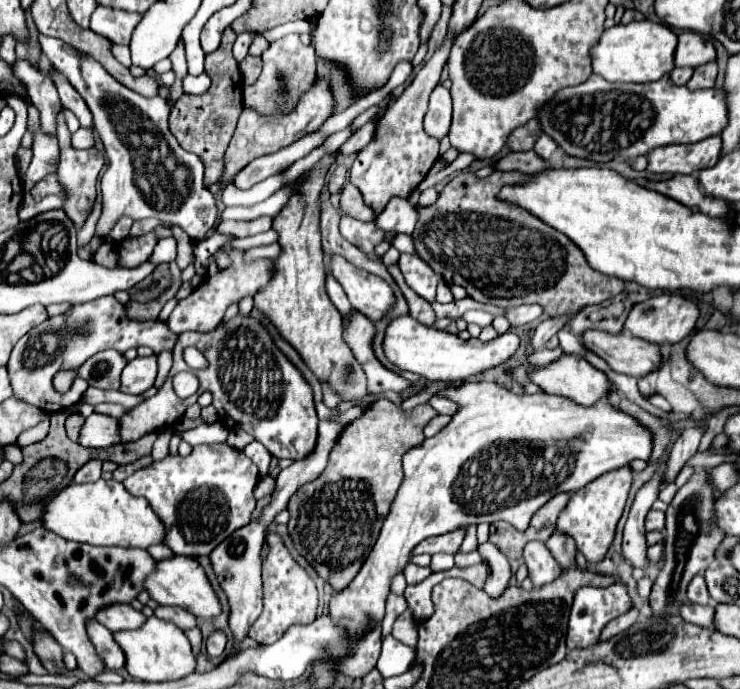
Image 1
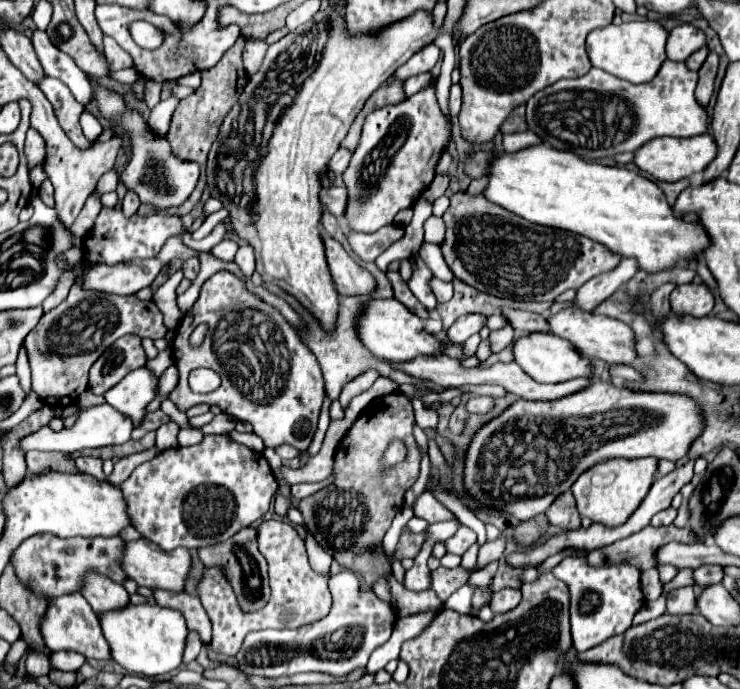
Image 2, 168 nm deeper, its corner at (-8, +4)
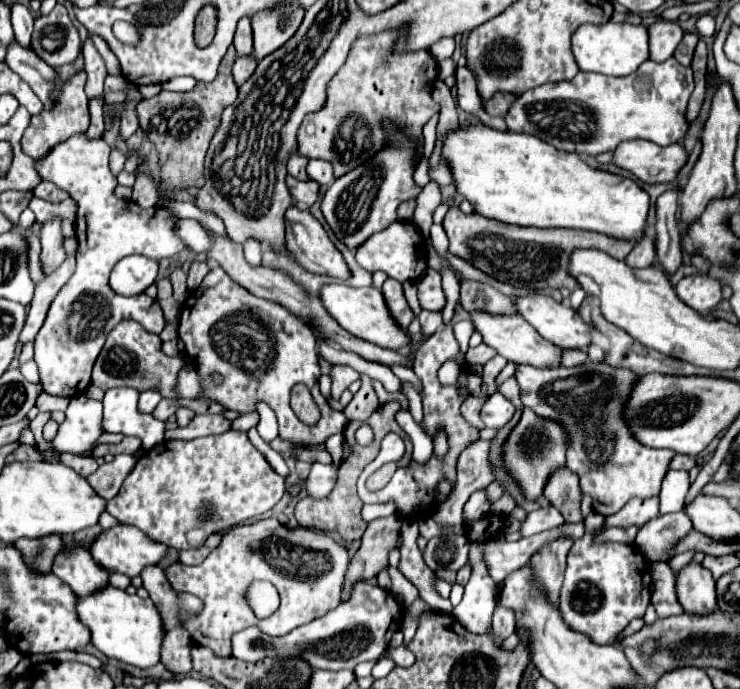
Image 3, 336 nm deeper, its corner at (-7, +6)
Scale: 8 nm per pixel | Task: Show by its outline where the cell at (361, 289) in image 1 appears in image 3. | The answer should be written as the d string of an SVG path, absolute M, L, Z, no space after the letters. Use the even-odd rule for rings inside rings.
M292 206L286 212L286 244L288 244L288 250L294 256L294 260L300 266L304 266L308 272L334 276L334 278L340 278L340 280L348 280L352 276L348 264L344 262L344 258L340 254L340 250L332 244L326 230L322 228L322 224L310 212L302 212L296 206Z

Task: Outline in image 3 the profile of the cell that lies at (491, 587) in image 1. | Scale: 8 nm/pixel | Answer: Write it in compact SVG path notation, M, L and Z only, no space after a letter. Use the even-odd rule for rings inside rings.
M496 606L494 616L492 616L492 628L494 628L494 632L498 634L496 642L500 644L500 640L506 638L506 636L510 636L510 634L514 632L514 628L516 628L516 616L514 616L514 610L504 608L504 606Z

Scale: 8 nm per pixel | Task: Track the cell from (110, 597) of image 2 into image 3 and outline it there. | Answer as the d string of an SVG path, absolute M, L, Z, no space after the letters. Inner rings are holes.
M74 550L74 554L56 554L52 572L64 580L80 598L104 590L110 580L110 572L102 570L88 550Z

